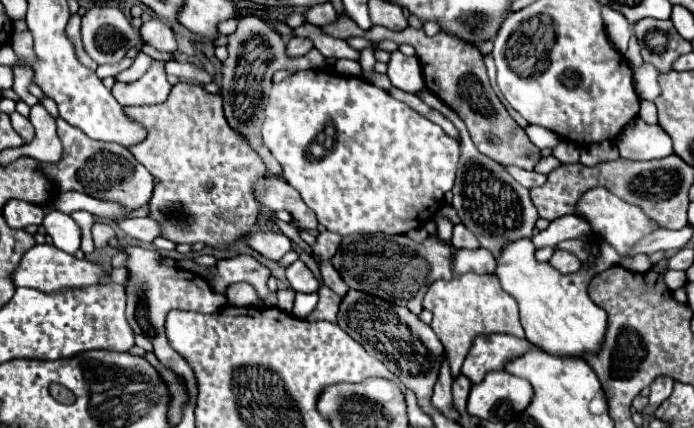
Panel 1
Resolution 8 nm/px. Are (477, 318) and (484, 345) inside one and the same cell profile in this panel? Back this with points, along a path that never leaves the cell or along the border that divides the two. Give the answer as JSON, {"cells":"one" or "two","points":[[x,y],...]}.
{"cells":"two","points":[[462,375],[463,362],[477,336],[503,333],[512,334],[517,336],[517,338],[526,338]]}

